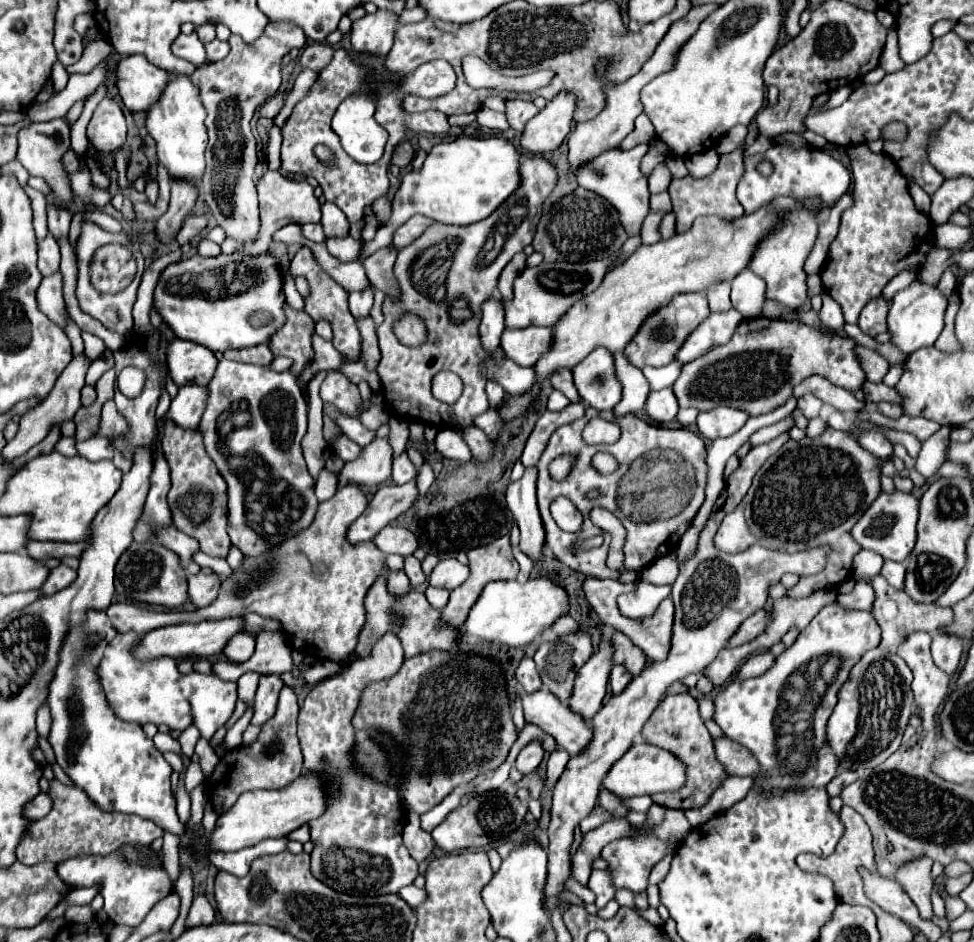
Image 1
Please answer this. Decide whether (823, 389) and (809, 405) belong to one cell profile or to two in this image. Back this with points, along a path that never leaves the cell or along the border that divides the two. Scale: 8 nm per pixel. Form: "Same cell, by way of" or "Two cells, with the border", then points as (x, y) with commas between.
Two cells, with the border (798, 399), (800, 397), (806, 396), (807, 394), (810, 394), (819, 398), (819, 400), (821, 400), (824, 406)

